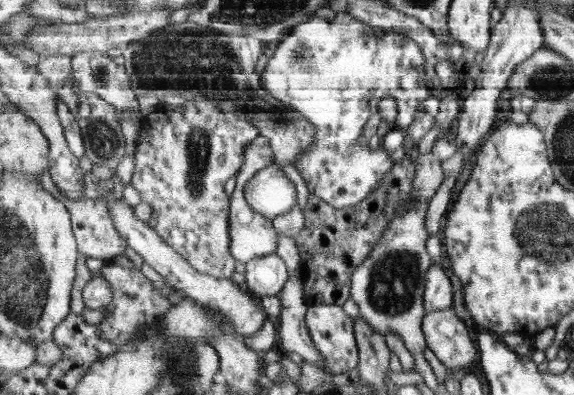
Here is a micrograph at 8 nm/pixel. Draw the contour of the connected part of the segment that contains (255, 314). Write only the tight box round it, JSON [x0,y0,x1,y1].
[90,184,268,336]

